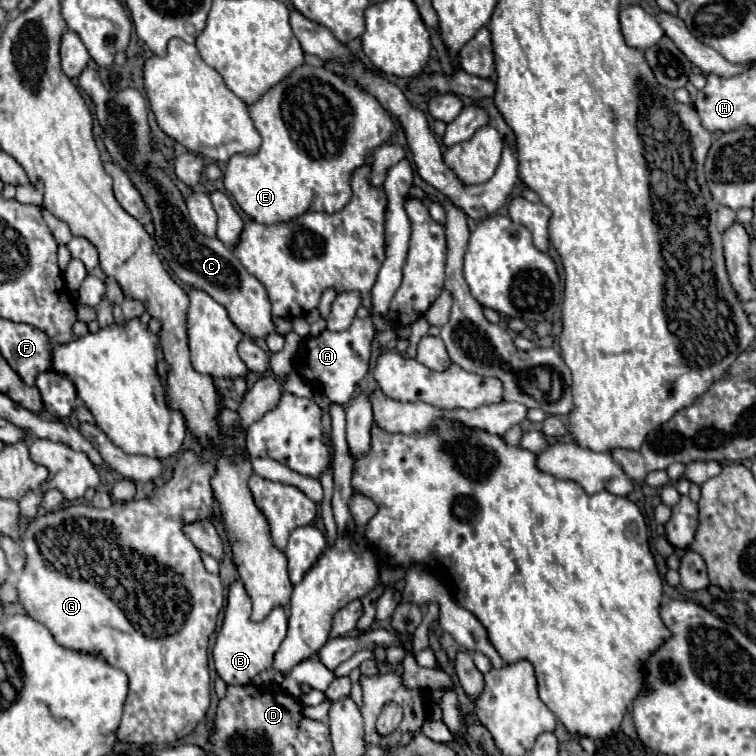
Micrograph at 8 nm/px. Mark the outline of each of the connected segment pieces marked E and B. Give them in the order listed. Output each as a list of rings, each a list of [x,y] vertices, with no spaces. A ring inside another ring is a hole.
[[[304,64],[296,68],[284,82],[268,90],[250,108],[256,130],[262,132],[262,146],[256,156],[232,156],[224,172],[226,192],[236,200],[236,204],[260,224],[278,224],[298,218],[312,210],[324,210],[328,214],[340,212],[350,202],[350,180],[352,172],[360,168],[370,152],[386,142],[394,132],[394,122],[390,114],[380,106],[380,102],[352,86],[348,86],[340,76],[326,68],[316,68]]]
[[[234,582],[228,592],[228,606],[224,612],[224,624],[222,624],[222,630],[216,638],[214,650],[212,650],[216,672],[226,684],[244,686],[244,684],[252,682],[258,674],[272,668],[274,654],[278,652],[280,644],[286,638],[288,618],[286,618],[284,608],[274,608],[260,624],[250,620],[250,612],[252,612],[250,596],[246,594],[242,582]]]

